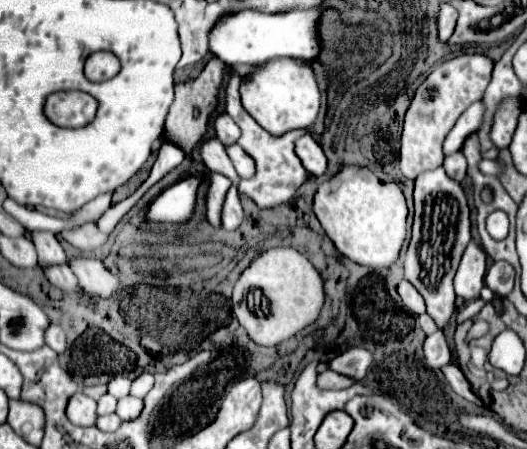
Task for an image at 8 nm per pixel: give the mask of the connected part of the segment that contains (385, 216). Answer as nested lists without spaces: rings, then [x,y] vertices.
[[[345,165],[337,175],[319,185],[313,197],[313,213],[317,215],[327,237],[347,259],[371,269],[389,267],[405,241],[407,205],[397,183],[383,183],[367,167]]]

